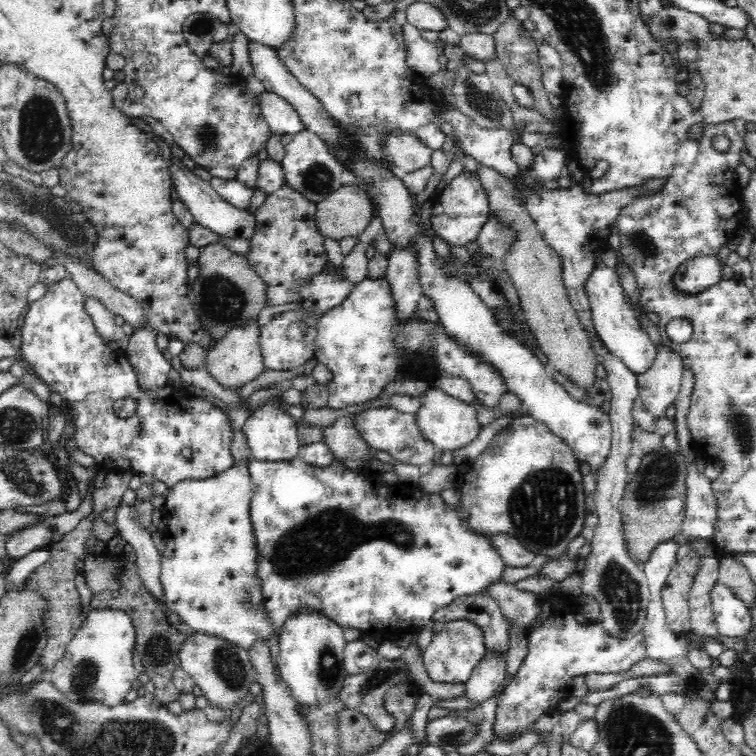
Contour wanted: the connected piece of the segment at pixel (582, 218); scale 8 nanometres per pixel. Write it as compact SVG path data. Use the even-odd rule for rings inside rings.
M648 178L640 186L630 186L622 190L613 190L601 195L587 194L581 187L573 185L569 189L559 187L554 190L540 191L539 193L528 191L525 209L532 217L538 232L546 243L562 259L563 286L571 306L578 316L581 326L585 329L590 342L592 339L600 339L596 333L592 321L592 310L585 282L596 268L596 259L606 249L610 248L608 242L608 226L616 220L620 210L628 206L633 200L649 197L660 192L665 185L664 178Z

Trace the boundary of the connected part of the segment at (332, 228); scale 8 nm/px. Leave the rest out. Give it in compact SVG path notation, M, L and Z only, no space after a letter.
M342 185L316 207L316 227L324 238L340 241L364 232L372 218L372 200L356 185Z

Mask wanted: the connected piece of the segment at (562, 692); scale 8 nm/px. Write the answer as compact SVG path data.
M556 598L546 614L539 614L530 626L529 653L510 683L497 698L494 722L494 742L516 742L532 727L539 717L556 711L559 702L566 700L571 692L568 682L574 676L587 674L620 674L639 663L645 656L643 633L633 637L611 637L601 624L580 624L576 620L575 601Z

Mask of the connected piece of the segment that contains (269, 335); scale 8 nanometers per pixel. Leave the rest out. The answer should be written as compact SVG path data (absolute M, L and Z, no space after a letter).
M282 312L261 327L259 347L267 370L289 370L306 364L315 358L317 318L305 312Z

